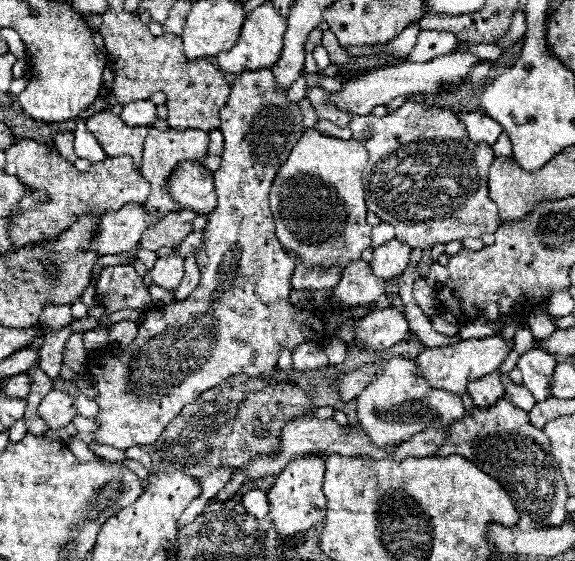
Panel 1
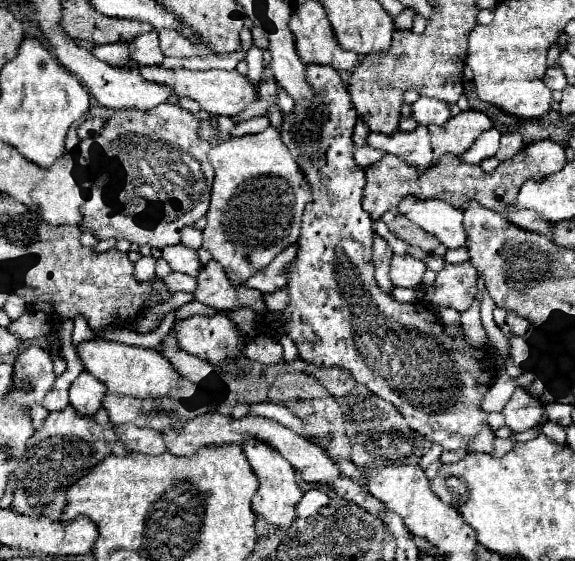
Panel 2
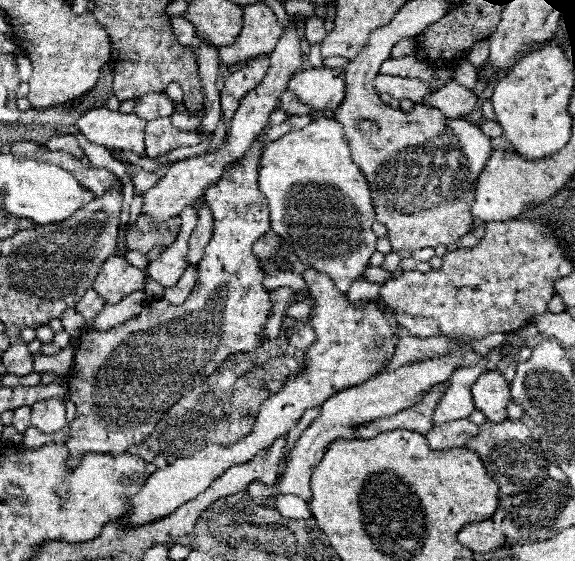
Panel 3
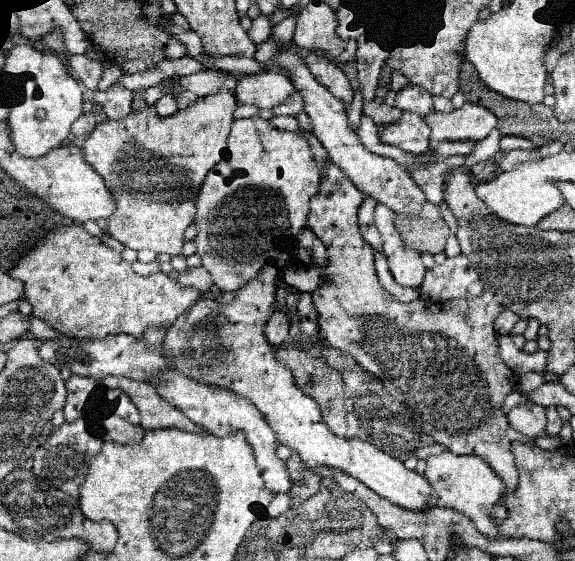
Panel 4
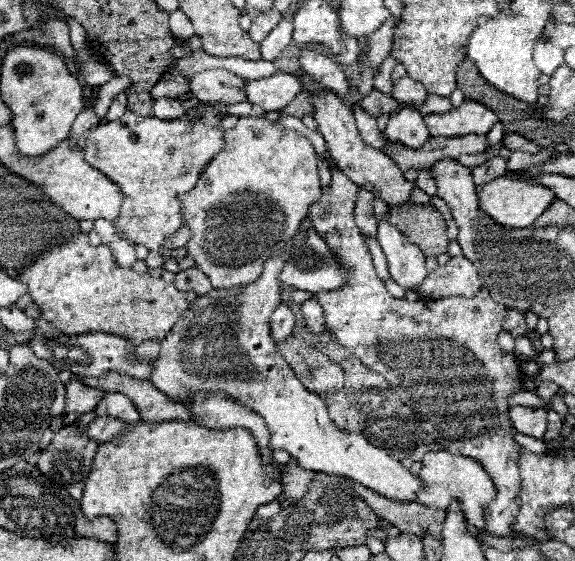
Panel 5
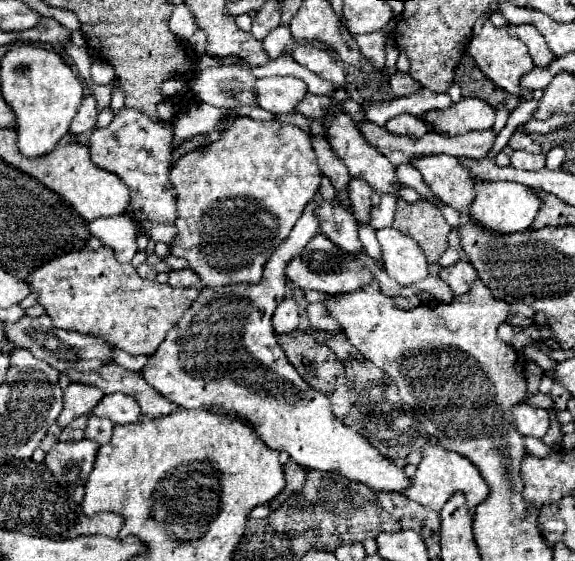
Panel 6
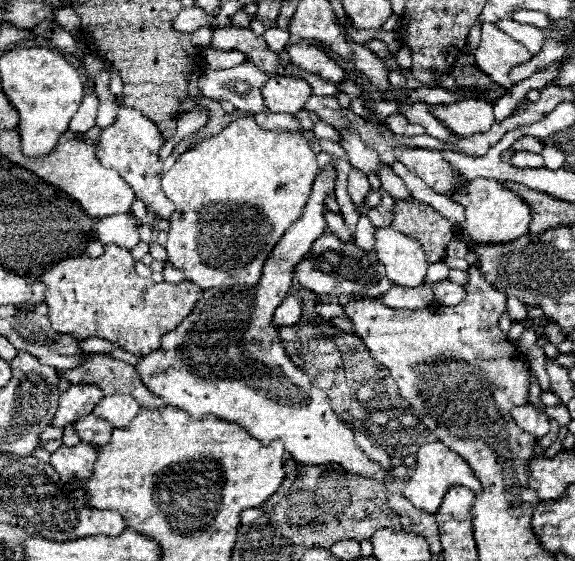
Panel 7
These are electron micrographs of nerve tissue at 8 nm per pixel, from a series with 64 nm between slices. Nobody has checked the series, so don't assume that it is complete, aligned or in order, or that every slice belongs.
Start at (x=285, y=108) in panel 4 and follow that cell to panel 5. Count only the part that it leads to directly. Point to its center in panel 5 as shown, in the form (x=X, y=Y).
(x=302, y=107)

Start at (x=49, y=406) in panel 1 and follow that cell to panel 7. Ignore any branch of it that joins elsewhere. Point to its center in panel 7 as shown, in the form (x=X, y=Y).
(x=531, y=420)

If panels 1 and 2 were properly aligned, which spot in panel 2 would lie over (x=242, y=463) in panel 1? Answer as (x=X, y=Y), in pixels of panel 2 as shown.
(x=332, y=463)

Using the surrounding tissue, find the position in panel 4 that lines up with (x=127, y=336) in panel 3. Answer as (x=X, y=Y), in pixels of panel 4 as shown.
(x=447, y=336)

